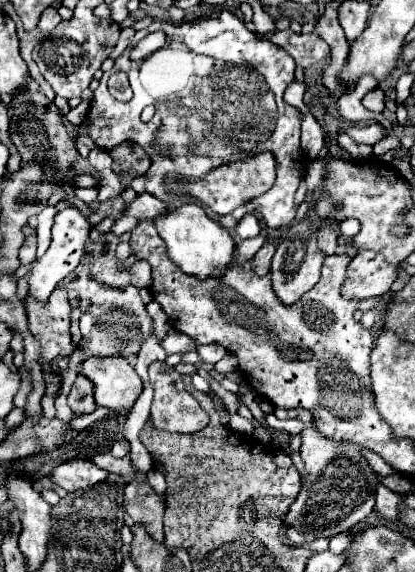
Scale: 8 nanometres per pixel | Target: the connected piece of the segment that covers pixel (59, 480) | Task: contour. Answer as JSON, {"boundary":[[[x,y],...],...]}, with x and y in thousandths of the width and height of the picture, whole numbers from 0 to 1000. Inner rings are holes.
{"boundary":[[[161,804],[152,811],[142,811],[137,818],[128,818],[123,825],[123,843],[181,860],[181,857],[200,857],[210,850],[239,846],[258,836],[258,825],[234,818],[219,804]]]}

